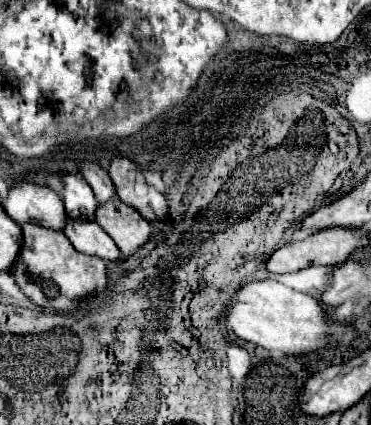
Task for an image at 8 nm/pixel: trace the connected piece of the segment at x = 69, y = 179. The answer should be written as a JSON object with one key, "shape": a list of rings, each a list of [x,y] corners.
{"shape":[[[62,173],[62,201],[70,219],[94,219],[98,201],[90,185],[76,173]]]}

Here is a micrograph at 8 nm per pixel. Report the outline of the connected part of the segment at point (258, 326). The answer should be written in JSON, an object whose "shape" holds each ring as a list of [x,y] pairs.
{"shape":[[[252,281],[240,285],[234,291],[232,301],[224,309],[224,319],[228,329],[236,337],[252,341],[264,349],[280,351],[284,355],[316,351],[326,345],[326,337],[330,341],[344,341],[344,343],[348,343],[354,337],[352,329],[330,323],[320,303],[314,297],[294,291],[276,281]]]}

